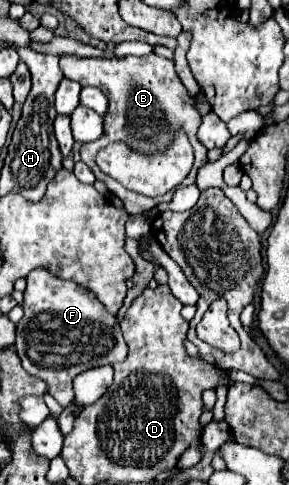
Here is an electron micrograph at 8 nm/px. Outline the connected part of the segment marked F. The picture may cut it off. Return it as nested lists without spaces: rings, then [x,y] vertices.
[[[35,268],[27,276],[27,288],[23,292],[25,316],[17,324],[17,354],[23,360],[23,368],[33,376],[49,384],[49,394],[65,408],[73,402],[73,378],[89,368],[121,362],[121,350],[125,352],[125,340],[121,336],[119,322],[113,314],[105,312],[105,306],[79,284],[61,280],[45,268]]]

